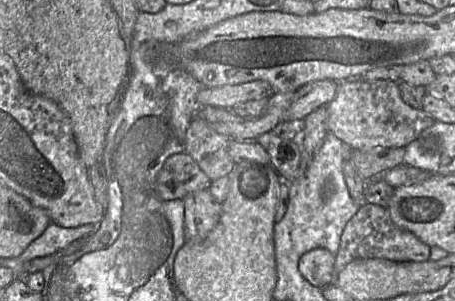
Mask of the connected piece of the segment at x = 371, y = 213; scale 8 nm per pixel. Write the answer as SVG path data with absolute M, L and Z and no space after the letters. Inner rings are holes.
M364 204L343 231L339 251L336 255L333 284L337 285L338 273L353 260L387 259L395 262L424 262L430 259L430 251L430 246L392 221L387 207Z

